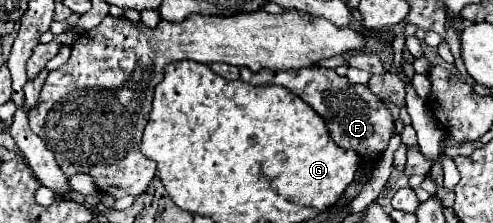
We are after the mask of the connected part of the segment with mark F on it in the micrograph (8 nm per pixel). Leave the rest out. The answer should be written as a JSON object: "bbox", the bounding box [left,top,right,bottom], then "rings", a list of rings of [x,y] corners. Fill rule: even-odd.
{"bbox":[241,67,395,167],"rings":[[[303,67],[297,71],[259,71],[259,73],[241,69],[241,79],[251,85],[281,85],[293,91],[319,117],[323,117],[331,139],[339,147],[353,149],[361,157],[363,167],[365,167],[365,159],[367,159],[367,167],[373,167],[385,153],[391,135],[395,135],[395,121],[383,99],[377,99],[377,95],[369,91],[369,85],[351,85],[347,77],[337,75],[333,69]]]}

